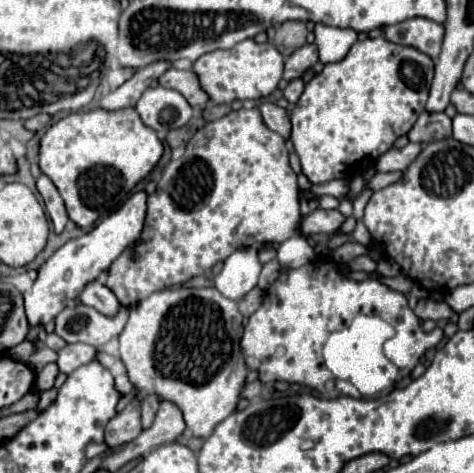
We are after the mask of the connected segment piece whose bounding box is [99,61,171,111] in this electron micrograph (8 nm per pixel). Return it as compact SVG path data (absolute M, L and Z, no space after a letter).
M155 61L153 65L147 65L145 69L139 69L131 79L127 79L121 87L111 91L99 101L99 109L105 111L117 111L125 107L135 107L141 93L151 85L151 81L159 79L161 73L165 73L171 65L167 61Z

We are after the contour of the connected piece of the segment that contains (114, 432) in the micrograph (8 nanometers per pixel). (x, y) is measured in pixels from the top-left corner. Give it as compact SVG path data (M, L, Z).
M133 399L121 413L109 419L105 425L105 443L109 449L121 447L133 439L139 437L141 433L141 403L139 399Z

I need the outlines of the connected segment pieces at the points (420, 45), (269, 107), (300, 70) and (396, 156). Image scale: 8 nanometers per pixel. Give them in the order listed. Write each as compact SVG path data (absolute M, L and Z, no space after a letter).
M413 17L397 25L389 25L385 29L385 39L389 39L391 43L415 47L431 59L437 59L443 43L443 33L445 27L441 23L435 23L425 17Z
M267 101L261 103L259 109L261 109L261 115L263 115L265 125L267 125L271 131L279 133L281 137L289 139L289 135L291 135L289 111L283 109L283 107L279 107L279 105L275 105L275 103L267 103Z
M303 45L297 49L287 61L285 61L285 79L293 81L297 77L303 77L315 63L319 61L317 55L317 45Z
M407 143L403 149L389 149L387 153L383 153L375 167L379 173L385 171L405 171L421 153L421 143Z

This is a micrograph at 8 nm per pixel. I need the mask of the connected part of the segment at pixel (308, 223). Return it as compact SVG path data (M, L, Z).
M315 209L313 213L309 213L307 217L301 219L301 235L303 237L307 237L311 233L333 235L335 231L339 231L343 221L345 221L345 217L337 209L333 209L333 211Z

